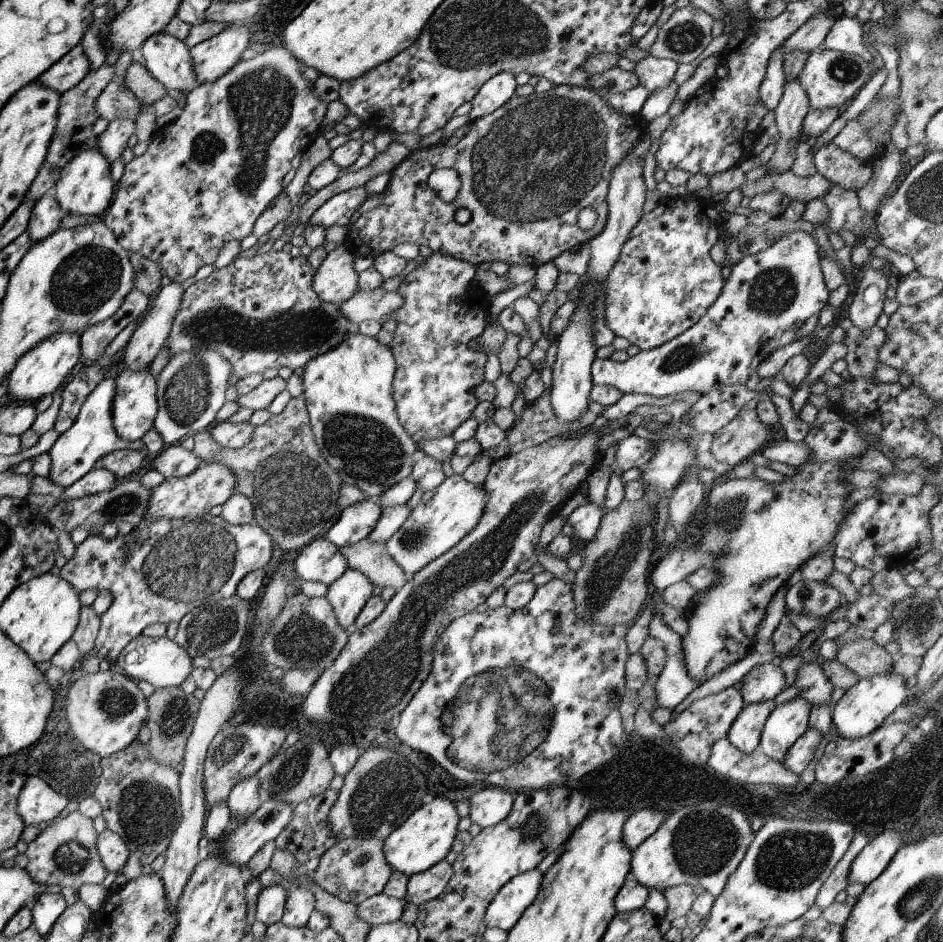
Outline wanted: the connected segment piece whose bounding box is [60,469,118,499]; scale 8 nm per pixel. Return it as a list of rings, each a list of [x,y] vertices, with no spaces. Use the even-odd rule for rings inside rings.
[[[92,469],[81,476],[80,480],[73,482],[72,486],[65,487],[60,497],[62,499],[77,499],[84,495],[93,495],[113,489],[117,481],[115,476],[106,469]]]

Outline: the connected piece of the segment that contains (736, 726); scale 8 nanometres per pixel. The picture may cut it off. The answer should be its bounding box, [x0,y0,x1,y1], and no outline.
[727,699,775,762]

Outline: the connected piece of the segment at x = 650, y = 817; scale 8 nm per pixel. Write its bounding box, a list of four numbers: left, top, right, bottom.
[621,809,665,852]

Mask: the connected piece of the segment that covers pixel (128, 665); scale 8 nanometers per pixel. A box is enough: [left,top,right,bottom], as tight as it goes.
[113,634,192,689]

